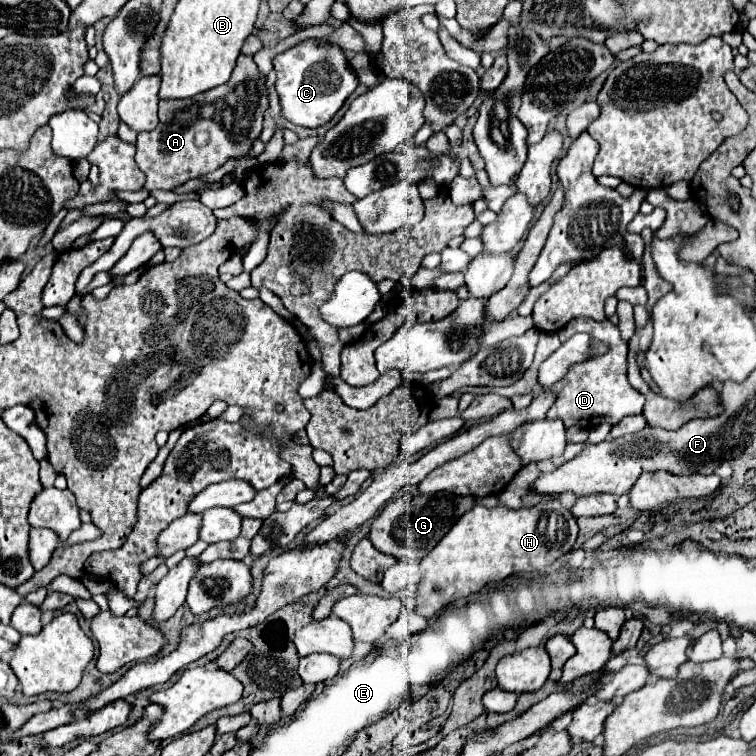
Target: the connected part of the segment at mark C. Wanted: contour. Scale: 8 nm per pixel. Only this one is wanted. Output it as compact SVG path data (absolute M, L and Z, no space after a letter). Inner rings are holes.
M307 38L277 54L273 58L273 66L277 72L275 88L281 98L281 114L297 126L317 128L327 124L359 84L345 52L339 46L319 38Z

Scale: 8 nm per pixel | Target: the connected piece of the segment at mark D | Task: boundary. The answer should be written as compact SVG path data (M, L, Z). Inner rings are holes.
M575 318L571 320L563 330L583 330L593 340L603 342L607 346L605 354L593 354L585 362L577 362L569 368L567 376L559 380L557 384L543 388L545 392L555 394L555 402L547 412L547 418L563 418L567 426L579 426L579 428L593 428L603 422L617 424L627 416L637 416L643 410L645 396L637 392L627 382L627 342L621 336L619 326L613 326L609 320L595 322L589 318Z

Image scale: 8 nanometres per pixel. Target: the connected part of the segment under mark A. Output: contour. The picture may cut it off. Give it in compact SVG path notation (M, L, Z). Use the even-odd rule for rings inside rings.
M239 56L233 76L221 88L213 88L203 92L201 96L193 96L193 100L161 100L159 104L159 126L151 132L139 132L137 136L137 154L135 162L147 176L147 190L161 188L161 190L175 190L177 186L185 184L191 178L201 178L209 172L221 168L231 156L241 156L251 152L253 140L261 134L263 128L263 114L267 110L267 86L265 76L259 72L257 64L249 56ZM249 84L249 94L239 90L239 86Z

